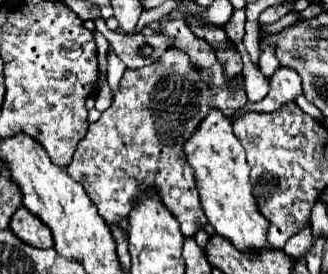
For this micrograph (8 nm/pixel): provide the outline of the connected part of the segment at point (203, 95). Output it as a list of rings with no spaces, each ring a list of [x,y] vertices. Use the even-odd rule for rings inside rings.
[[[168,49],[154,65],[124,71],[120,91],[114,95],[112,105],[96,123],[90,123],[66,171],[74,181],[82,183],[108,225],[116,225],[128,217],[138,193],[146,187],[156,187],[162,203],[178,217],[182,235],[194,237],[196,231],[204,229],[208,219],[202,213],[194,173],[182,153],[182,145],[198,121],[206,117],[210,105],[230,117],[242,109],[246,101],[242,89],[206,89],[186,59],[186,53]]]

